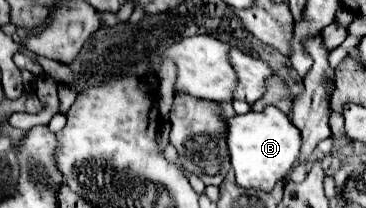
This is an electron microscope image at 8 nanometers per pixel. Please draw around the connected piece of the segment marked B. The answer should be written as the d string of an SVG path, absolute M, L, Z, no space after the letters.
M267 106L263 112L247 112L243 116L227 118L227 124L227 142L237 184L243 188L271 192L273 186L283 180L299 160L301 132L287 114L273 106Z

